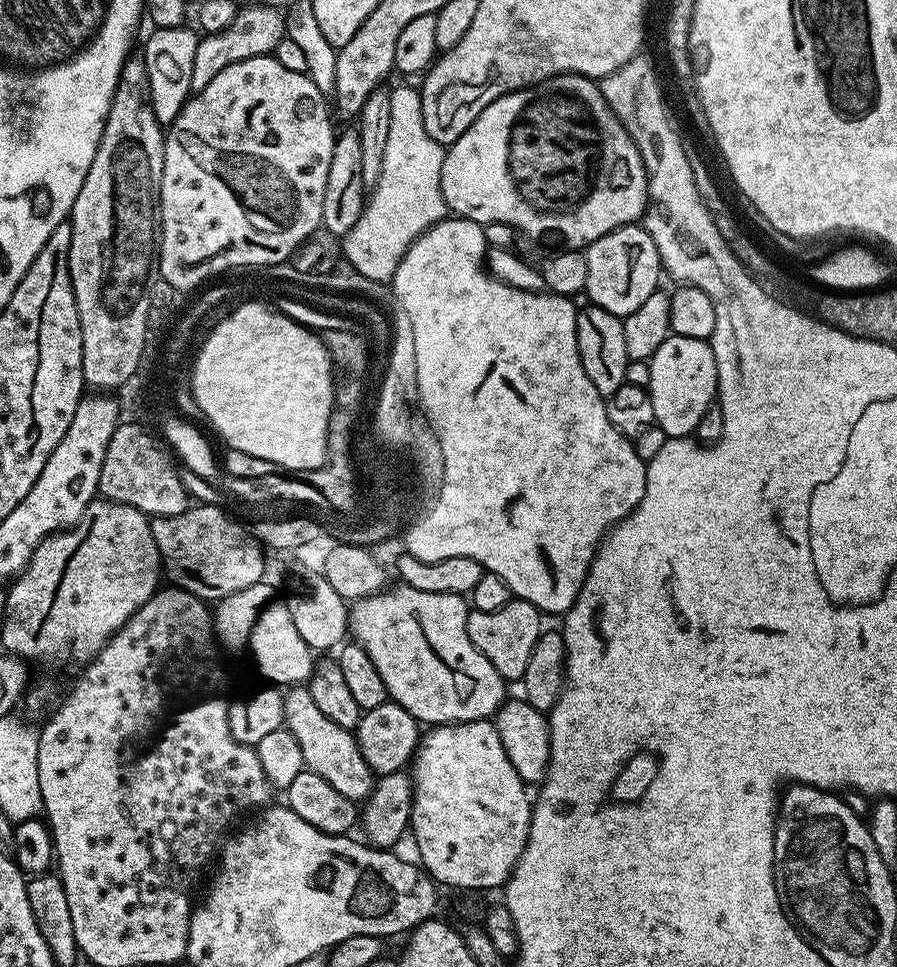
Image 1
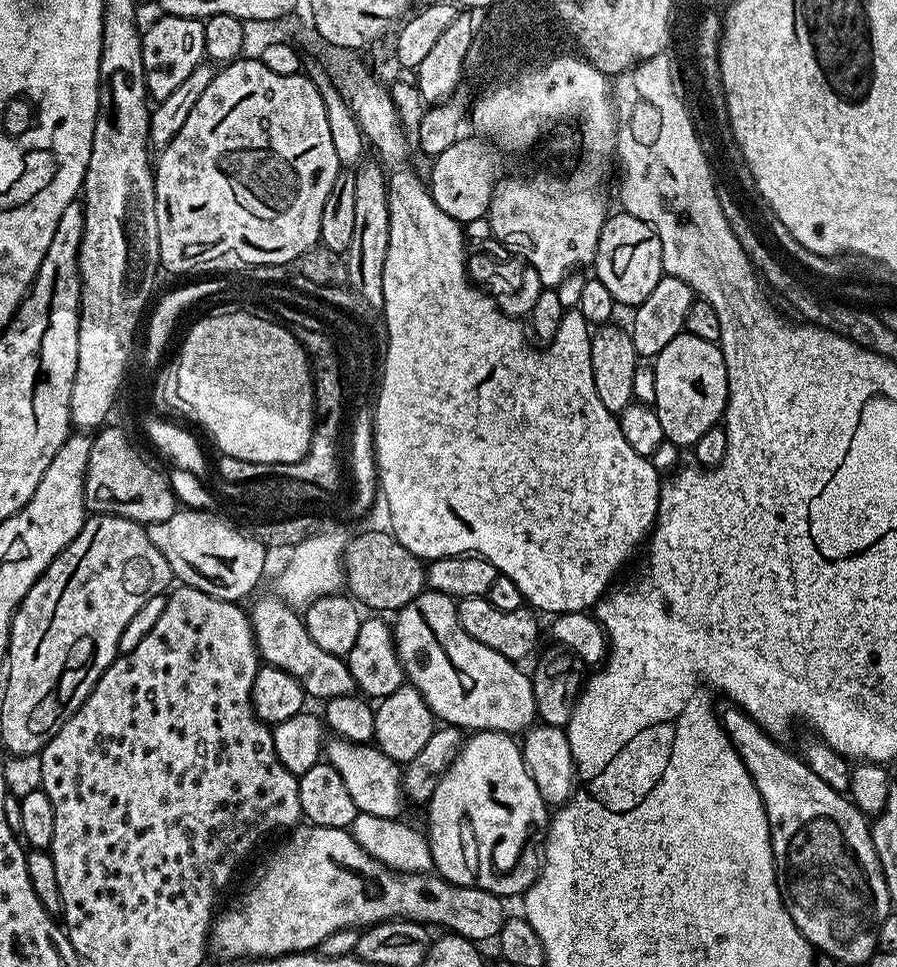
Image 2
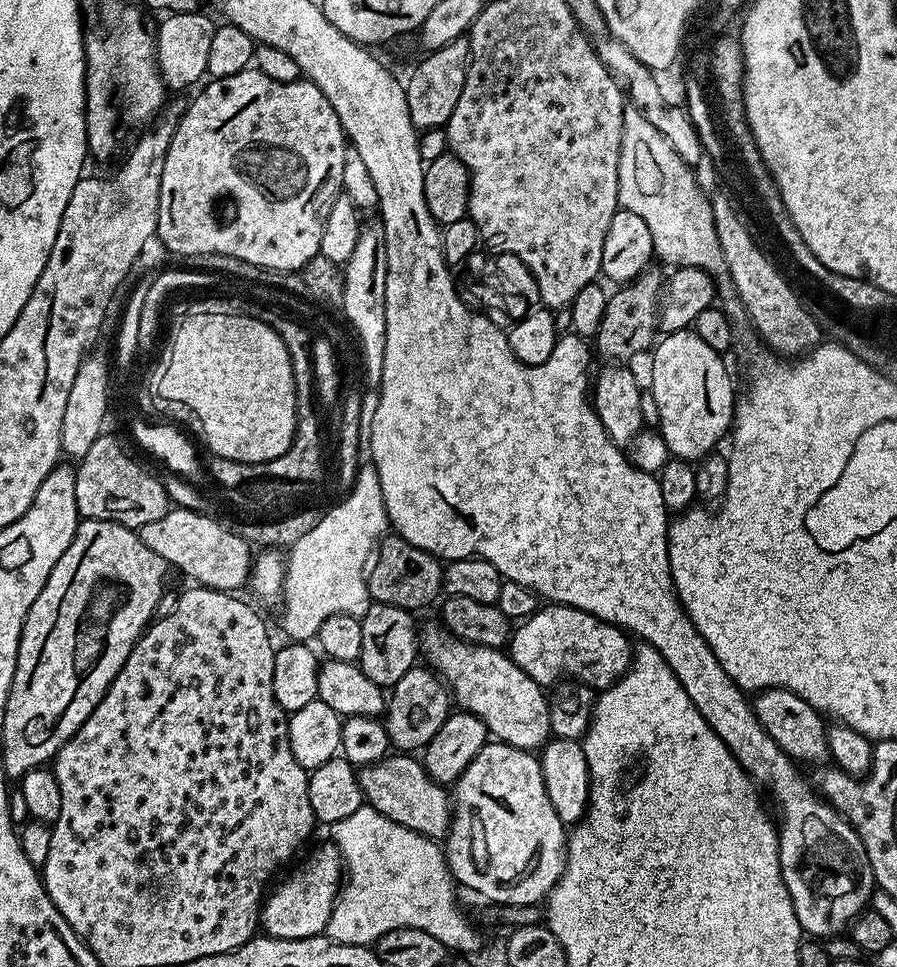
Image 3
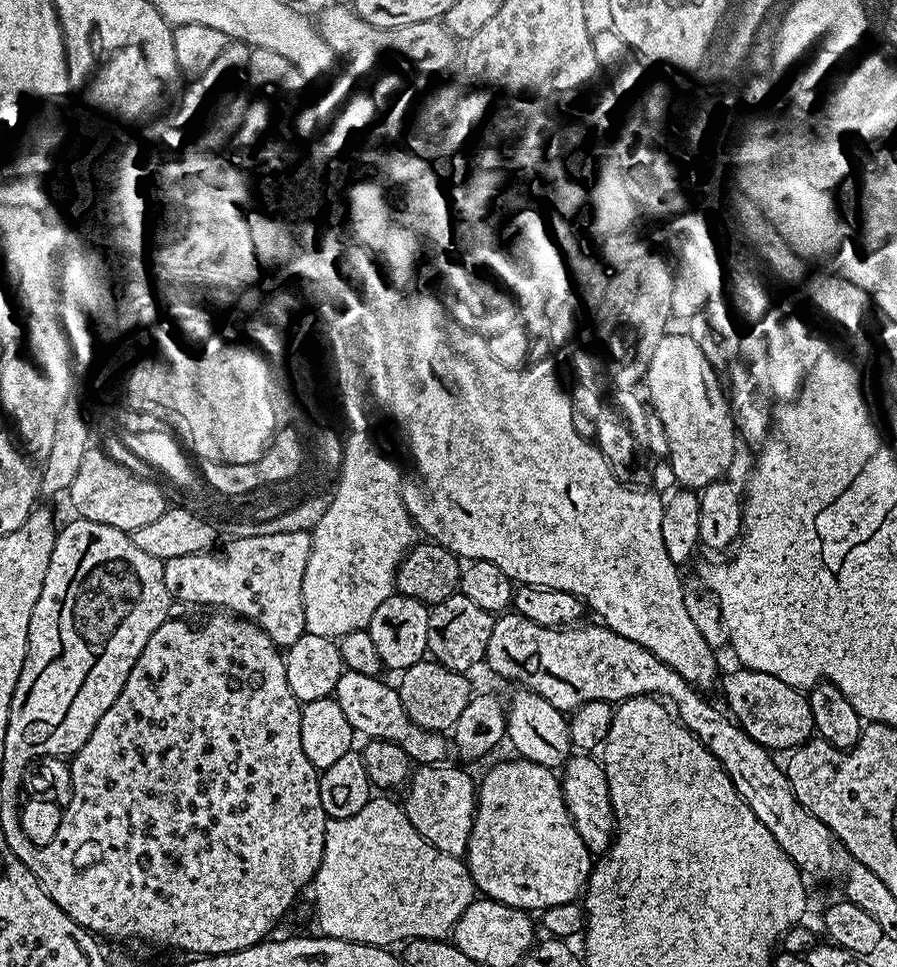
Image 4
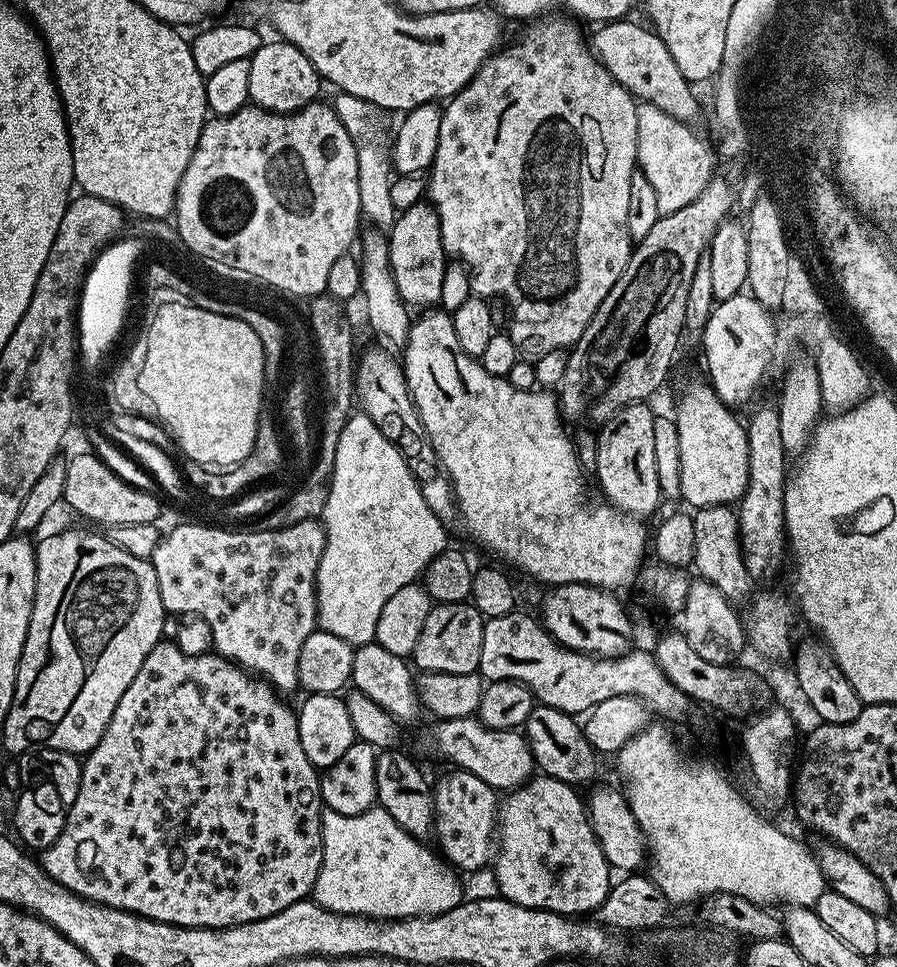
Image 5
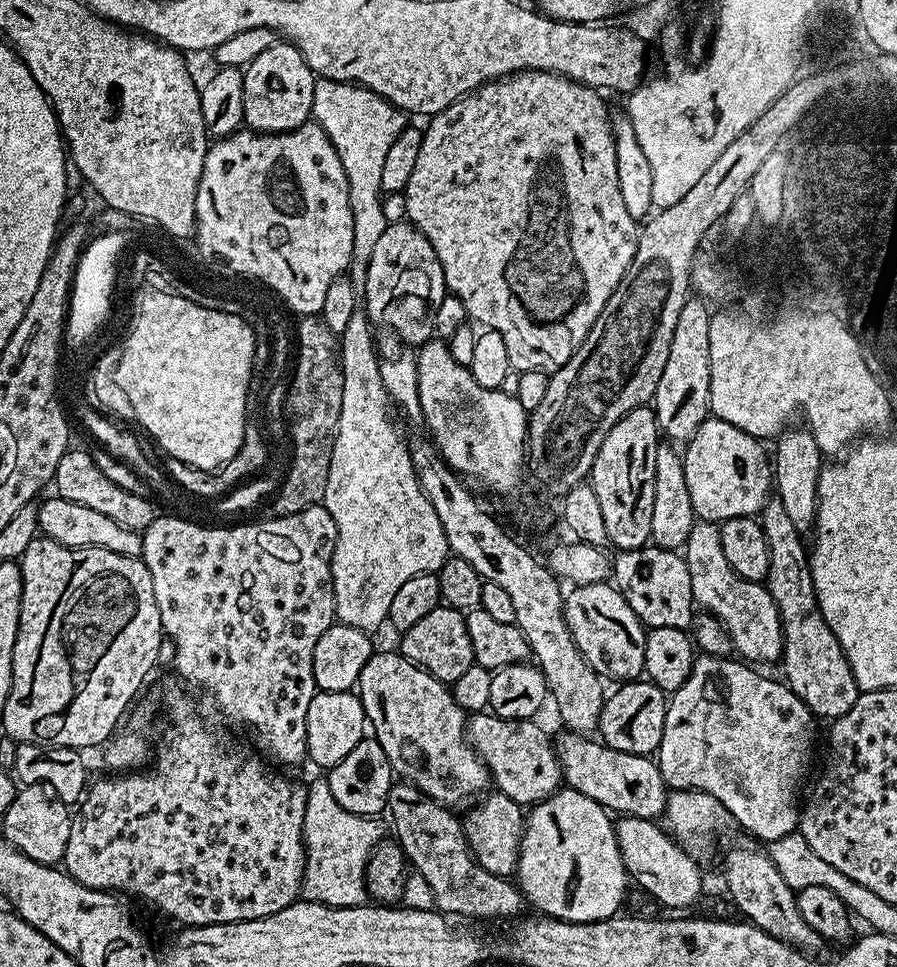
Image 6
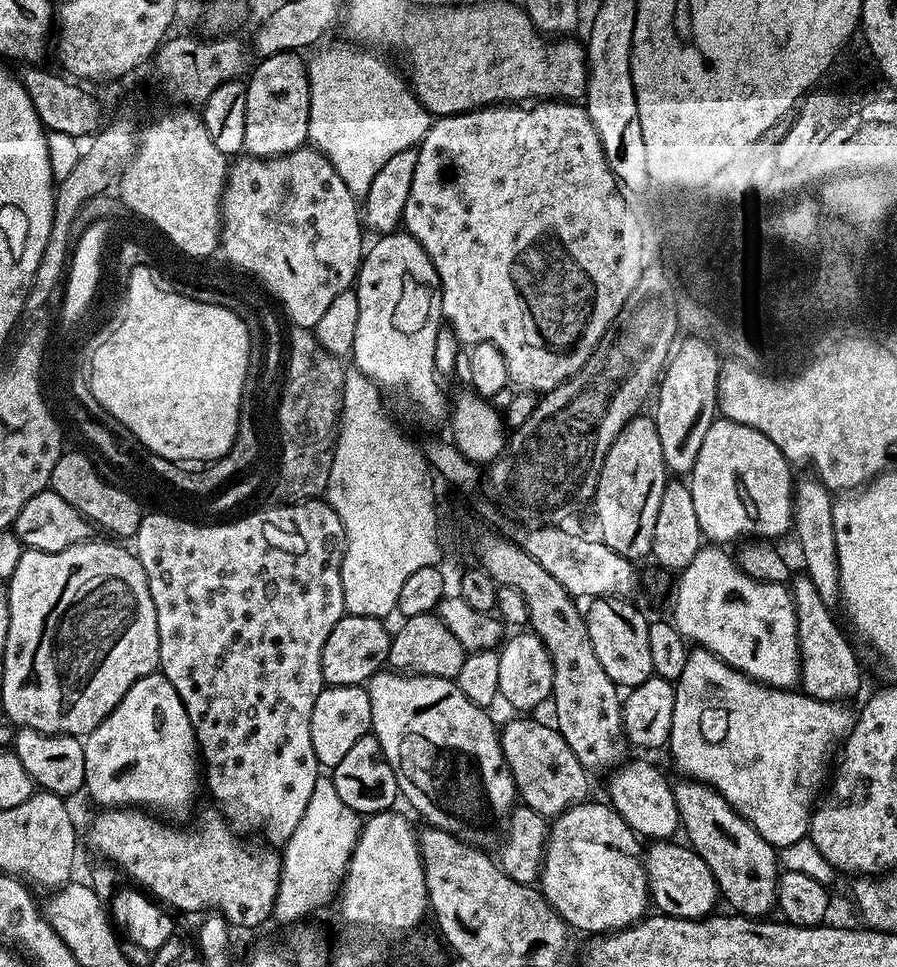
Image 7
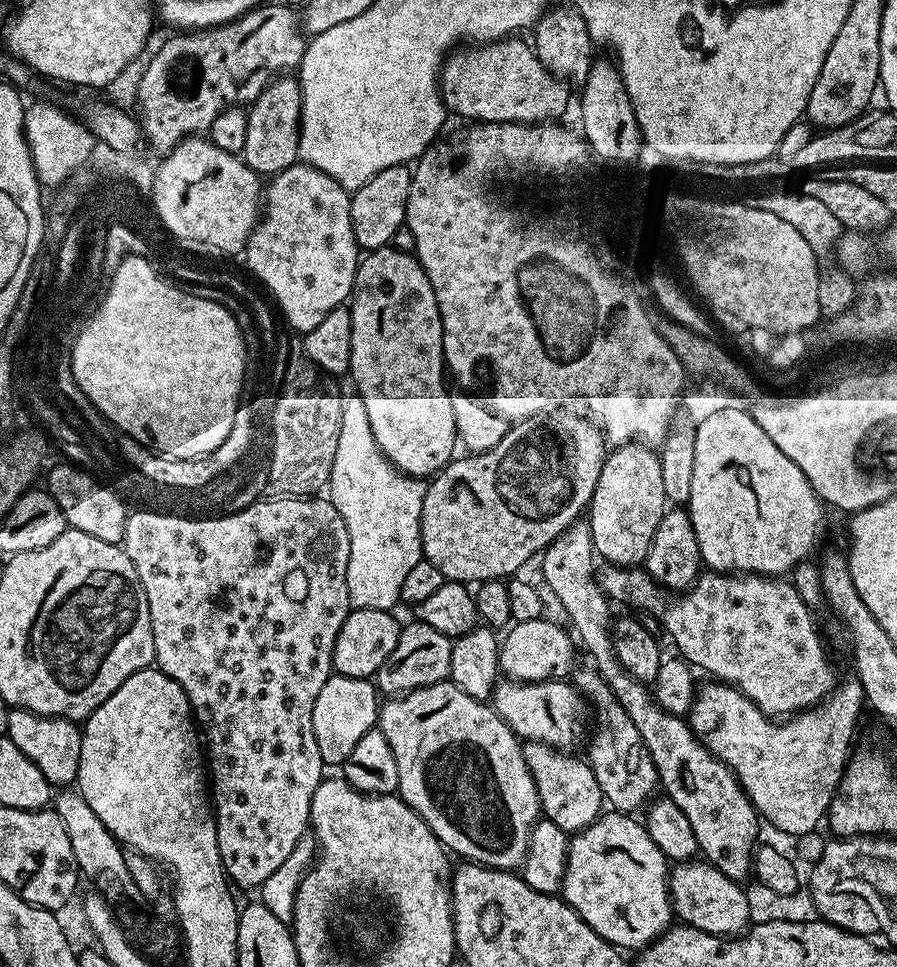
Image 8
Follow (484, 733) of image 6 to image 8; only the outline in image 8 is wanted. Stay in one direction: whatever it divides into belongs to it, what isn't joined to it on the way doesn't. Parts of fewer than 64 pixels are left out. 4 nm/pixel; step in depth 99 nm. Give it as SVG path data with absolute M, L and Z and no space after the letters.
M529 740L523 745L526 766L534 778L534 786L538 790L540 811L543 819L554 822L564 832L575 834L586 826L593 824L602 815L606 801L598 786L598 778L594 778L594 770L587 759L580 760L571 751L552 748L537 740Z

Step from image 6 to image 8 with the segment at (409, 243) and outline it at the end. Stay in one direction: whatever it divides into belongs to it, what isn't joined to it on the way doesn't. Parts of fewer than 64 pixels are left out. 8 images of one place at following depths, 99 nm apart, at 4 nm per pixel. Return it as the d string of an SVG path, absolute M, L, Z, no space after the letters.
M396 246L371 249L361 259L356 267L356 281L352 287L350 297L352 310L352 366L350 380L356 383L355 391L358 393L362 406L366 406L366 418L370 418L370 430L374 434L376 445L386 454L386 458L398 471L405 476L418 476L432 478L441 468L444 468L453 459L455 448L458 448L458 439L455 428L453 407L450 402L449 385L444 385L446 377L446 365L444 363L444 331L442 330L442 318L438 310L438 302L434 298L434 290L430 286L430 278L426 278L424 267L416 259L411 251L399 252Z

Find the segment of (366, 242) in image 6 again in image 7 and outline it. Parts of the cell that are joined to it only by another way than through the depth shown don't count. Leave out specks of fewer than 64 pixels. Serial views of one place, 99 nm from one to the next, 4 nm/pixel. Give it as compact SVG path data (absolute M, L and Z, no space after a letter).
M343 43L336 44L333 48L321 47L316 50L321 52L313 51L312 60L310 56L307 61L310 82L308 140L311 147L316 148L331 162L338 178L346 182L353 196L362 198L370 190L374 174L378 174L378 170L386 166L386 158L394 158L394 154L399 154L401 150L416 148L420 139L430 130L434 117L412 93L412 85L405 73L401 69L399 72L390 61L383 60L379 51Z

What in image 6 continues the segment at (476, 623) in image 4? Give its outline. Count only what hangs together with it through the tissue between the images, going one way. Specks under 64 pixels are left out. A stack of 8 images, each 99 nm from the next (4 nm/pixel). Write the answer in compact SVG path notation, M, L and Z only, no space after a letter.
M441 606L430 610L430 614L418 618L414 626L403 629L401 636L404 637L398 645L400 655L449 686L458 678L462 678L462 674L466 674L466 670L470 670L470 666L474 663L468 621L465 613L456 608Z

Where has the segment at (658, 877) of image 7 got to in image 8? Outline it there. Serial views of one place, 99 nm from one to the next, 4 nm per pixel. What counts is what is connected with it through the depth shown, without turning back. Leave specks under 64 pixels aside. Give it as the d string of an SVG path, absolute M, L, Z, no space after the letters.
M700 858L677 863L668 874L668 894L675 919L681 925L715 936L732 938L749 927L748 896L740 888L743 887L737 881Z

